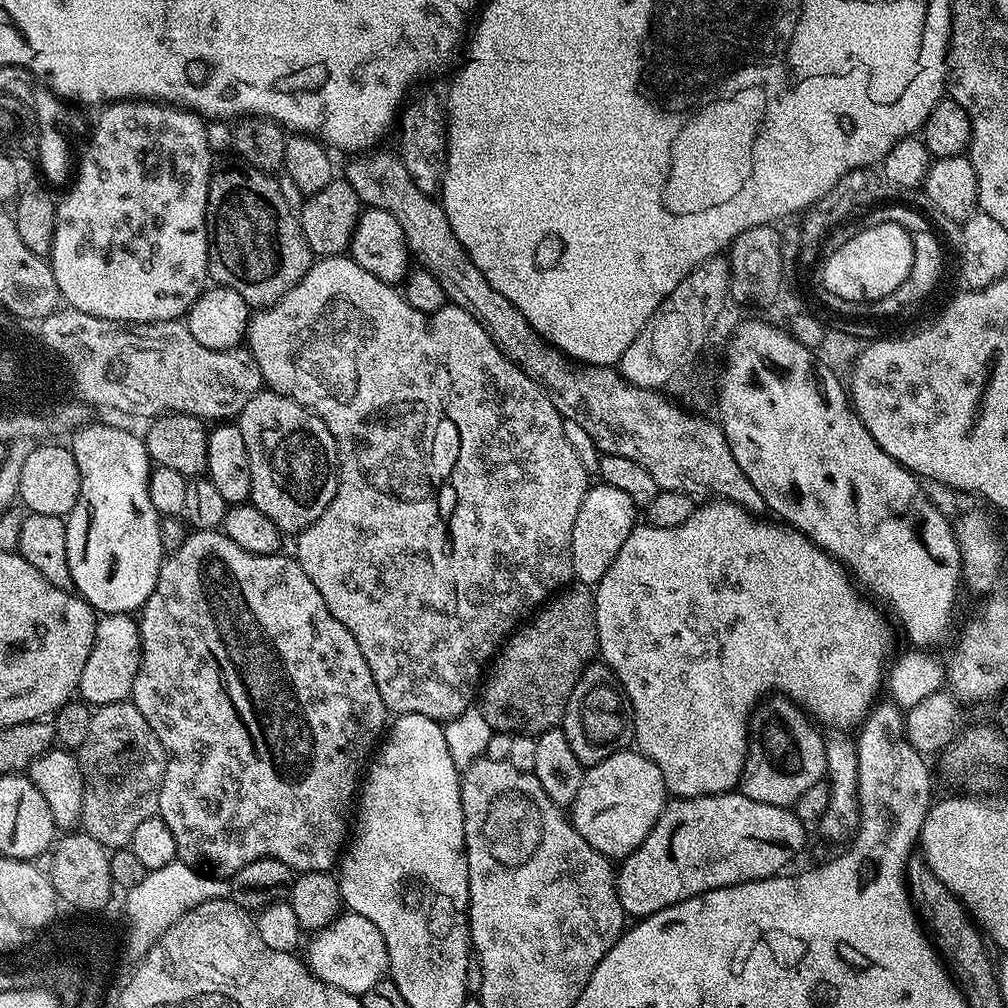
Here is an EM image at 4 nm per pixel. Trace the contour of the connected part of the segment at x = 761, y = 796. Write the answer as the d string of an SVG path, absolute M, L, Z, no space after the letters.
M783 694L761 699L748 721L744 769L738 785L740 795L770 806L792 808L810 786L821 783L828 770L825 737L815 726L809 713L795 700Z

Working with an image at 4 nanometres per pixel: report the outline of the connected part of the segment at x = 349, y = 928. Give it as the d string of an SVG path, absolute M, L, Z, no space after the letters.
M345 911L311 939L306 963L309 970L322 982L333 984L338 990L346 990L346 994L351 996L363 997L370 986L385 979L388 972L388 950L378 926L374 926L370 918Z

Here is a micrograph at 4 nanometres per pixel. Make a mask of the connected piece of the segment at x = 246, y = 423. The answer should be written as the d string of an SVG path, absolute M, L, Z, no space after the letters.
M271 390L256 393L238 417L242 430L242 438L246 438L246 450L250 458L250 474L252 475L252 494L250 503L266 518L272 519L285 534L299 534L308 528L330 506L340 481L337 465L333 457L336 455L336 440L330 434L326 422L314 415L309 408L302 407L296 400Z

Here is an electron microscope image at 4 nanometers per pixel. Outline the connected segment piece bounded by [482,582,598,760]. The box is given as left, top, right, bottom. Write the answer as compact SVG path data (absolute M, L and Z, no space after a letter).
M574 582L553 595L527 623L517 627L491 661L490 671L482 684L482 711L486 722L490 722L495 730L488 743L487 759L507 760L514 745L513 734L539 734L557 727L563 721L564 711L570 702L570 694L574 694L578 678L597 656L595 593L589 585Z

